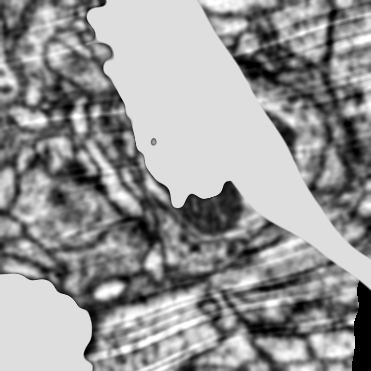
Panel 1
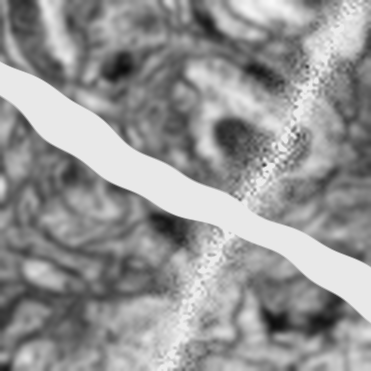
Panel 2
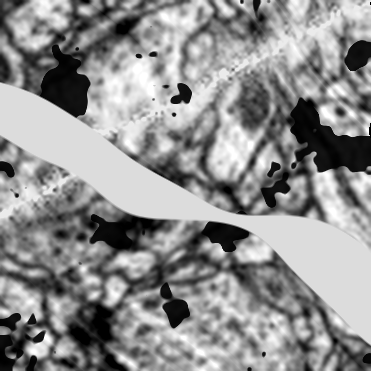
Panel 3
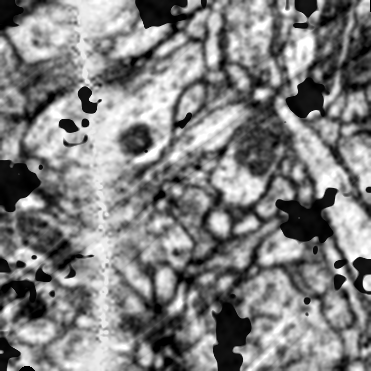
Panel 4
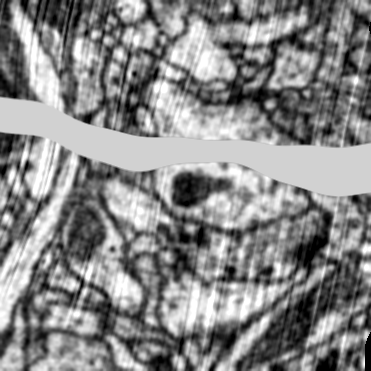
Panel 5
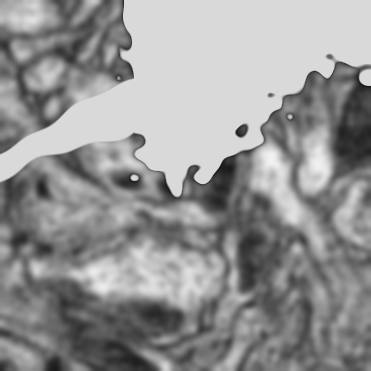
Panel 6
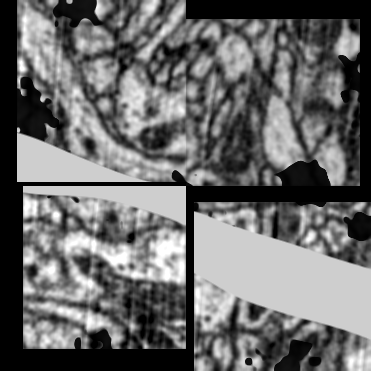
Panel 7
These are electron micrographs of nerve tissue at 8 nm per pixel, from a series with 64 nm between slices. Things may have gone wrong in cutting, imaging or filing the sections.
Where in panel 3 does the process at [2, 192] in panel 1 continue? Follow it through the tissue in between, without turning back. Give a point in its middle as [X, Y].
[287, 140]

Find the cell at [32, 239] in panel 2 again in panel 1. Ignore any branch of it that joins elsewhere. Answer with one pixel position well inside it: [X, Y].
[1, 228]

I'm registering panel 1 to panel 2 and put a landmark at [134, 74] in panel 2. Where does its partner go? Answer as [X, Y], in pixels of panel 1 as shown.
[72, 105]

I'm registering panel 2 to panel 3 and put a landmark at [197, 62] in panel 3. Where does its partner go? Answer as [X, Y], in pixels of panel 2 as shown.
[179, 101]

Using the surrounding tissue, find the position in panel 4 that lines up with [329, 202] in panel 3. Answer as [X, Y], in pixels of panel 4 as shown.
[344, 217]

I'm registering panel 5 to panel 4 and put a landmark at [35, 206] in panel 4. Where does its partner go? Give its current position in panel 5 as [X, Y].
[319, 265]

